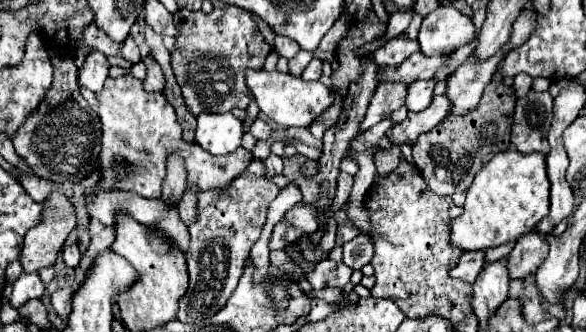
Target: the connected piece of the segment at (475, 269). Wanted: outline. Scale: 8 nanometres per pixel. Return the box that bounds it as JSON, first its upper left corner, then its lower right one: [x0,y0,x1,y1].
[451,251,485,283]

